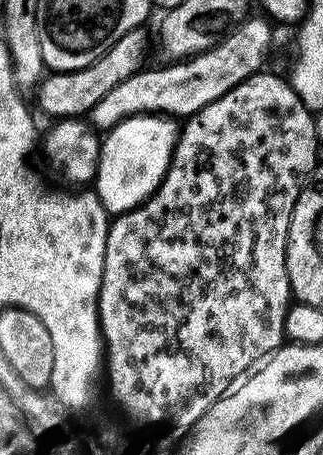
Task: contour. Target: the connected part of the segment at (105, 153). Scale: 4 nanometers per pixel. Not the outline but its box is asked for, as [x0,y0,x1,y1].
[95,114,179,214]

